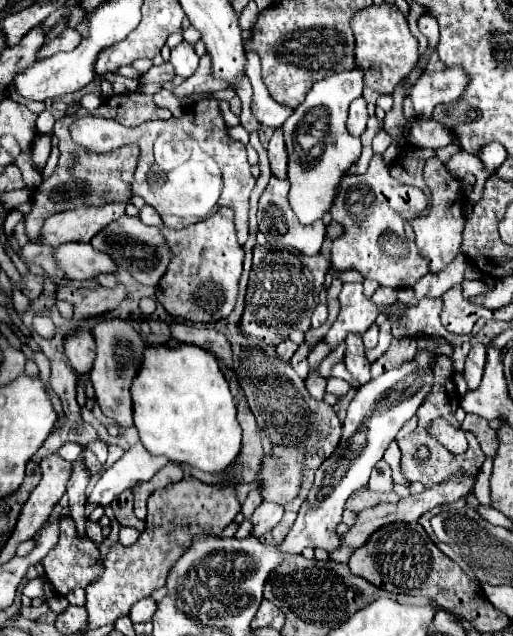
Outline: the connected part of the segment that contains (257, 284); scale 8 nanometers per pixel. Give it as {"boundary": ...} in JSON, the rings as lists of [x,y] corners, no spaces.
{"boundary":[[[330,223],[326,227],[324,239],[318,255],[302,255],[298,251],[278,251],[270,247],[256,245],[254,247],[254,265],[250,271],[250,283],[246,293],[246,309],[242,315],[240,329],[248,335],[258,337],[264,343],[278,345],[288,337],[290,329],[308,331],[310,315],[314,307],[320,303],[320,289],[324,283],[324,275],[330,269],[330,247],[332,241],[342,235],[344,227],[340,223]]]}

